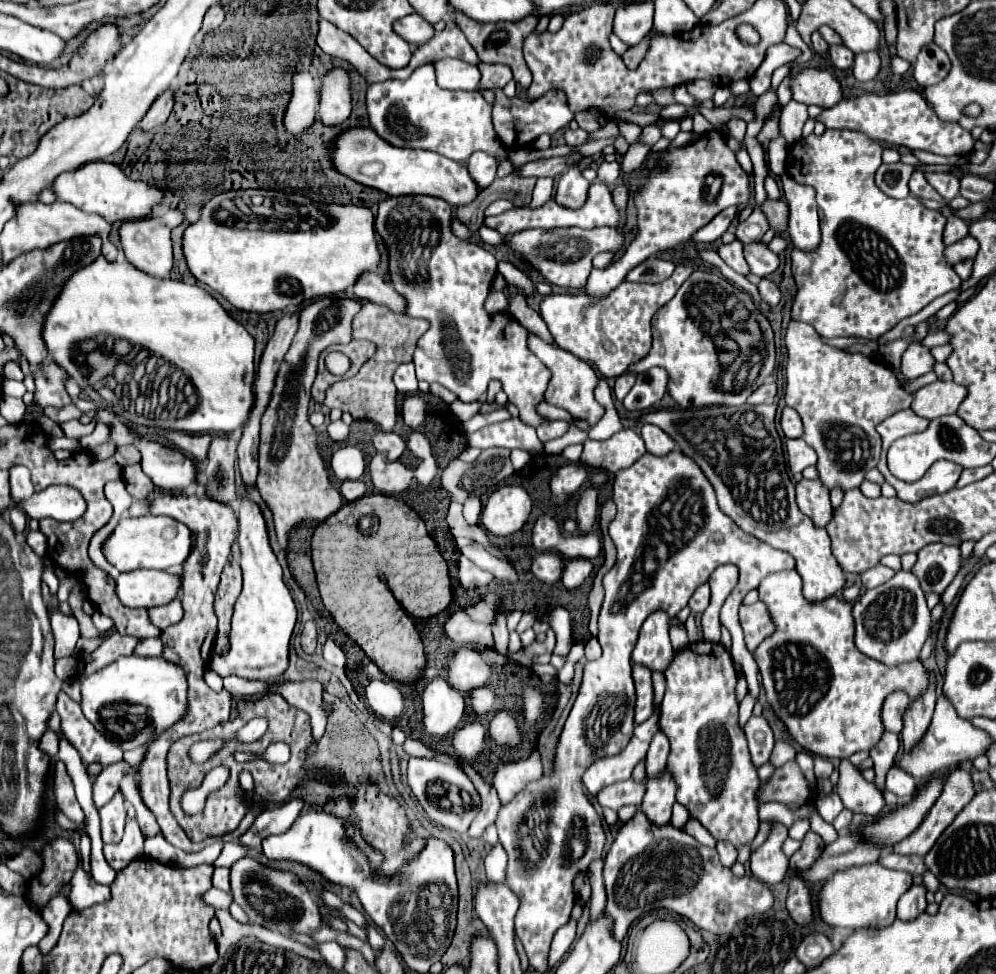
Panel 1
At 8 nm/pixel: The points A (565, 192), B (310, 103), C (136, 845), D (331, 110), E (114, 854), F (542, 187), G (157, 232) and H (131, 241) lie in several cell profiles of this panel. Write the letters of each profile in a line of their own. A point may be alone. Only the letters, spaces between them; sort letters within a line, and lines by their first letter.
A
B
C E
D
F
G H

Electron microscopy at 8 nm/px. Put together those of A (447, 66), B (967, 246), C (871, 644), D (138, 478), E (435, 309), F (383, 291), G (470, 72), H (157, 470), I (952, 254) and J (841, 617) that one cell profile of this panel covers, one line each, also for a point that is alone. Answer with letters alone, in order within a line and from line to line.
A G
B I
C
D
E
F
H
J

